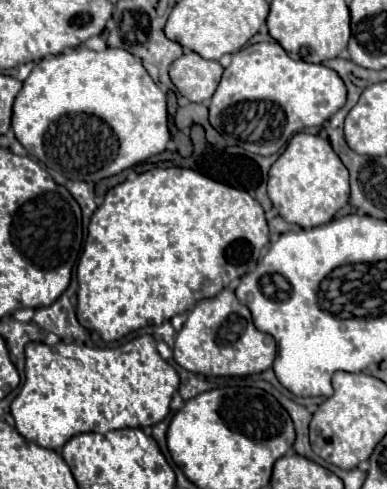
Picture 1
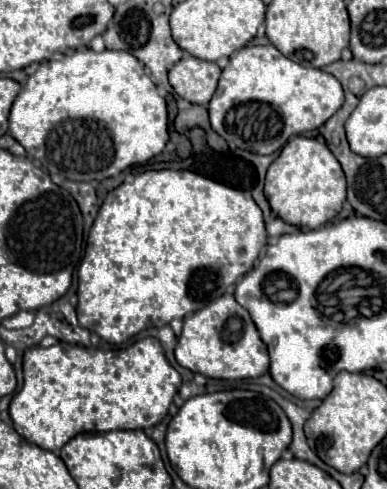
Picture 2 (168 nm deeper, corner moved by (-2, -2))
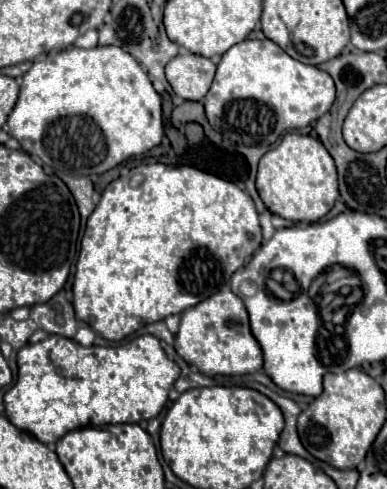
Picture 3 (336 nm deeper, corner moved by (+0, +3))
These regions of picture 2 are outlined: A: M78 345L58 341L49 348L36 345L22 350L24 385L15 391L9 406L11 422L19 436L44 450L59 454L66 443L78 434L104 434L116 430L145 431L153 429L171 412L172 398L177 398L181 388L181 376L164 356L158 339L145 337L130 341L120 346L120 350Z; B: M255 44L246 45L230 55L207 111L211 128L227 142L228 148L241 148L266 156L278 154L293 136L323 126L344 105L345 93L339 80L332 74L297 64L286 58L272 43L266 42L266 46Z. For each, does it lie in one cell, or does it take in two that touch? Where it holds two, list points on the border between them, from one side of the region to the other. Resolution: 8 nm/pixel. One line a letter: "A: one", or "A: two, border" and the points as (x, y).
A: one
B: one

